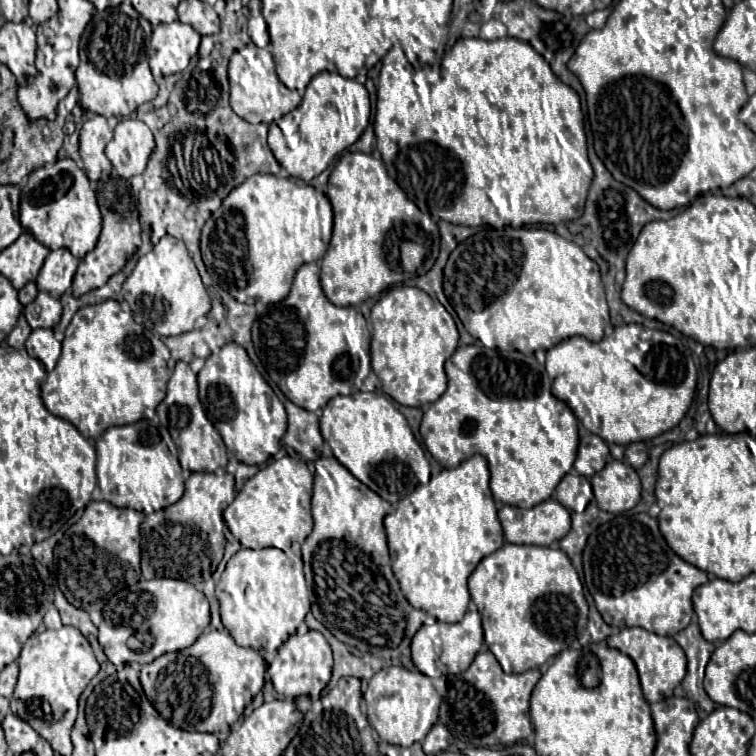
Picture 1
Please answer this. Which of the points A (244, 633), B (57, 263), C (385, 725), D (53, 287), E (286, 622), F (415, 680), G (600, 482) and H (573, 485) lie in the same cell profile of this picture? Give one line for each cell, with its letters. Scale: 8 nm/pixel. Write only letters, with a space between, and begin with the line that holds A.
A E
B D
C F
G
H

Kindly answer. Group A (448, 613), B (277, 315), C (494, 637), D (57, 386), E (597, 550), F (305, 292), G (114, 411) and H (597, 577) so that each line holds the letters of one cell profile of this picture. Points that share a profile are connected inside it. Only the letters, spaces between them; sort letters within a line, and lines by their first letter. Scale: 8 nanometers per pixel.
A
B F
C
D G
E H

